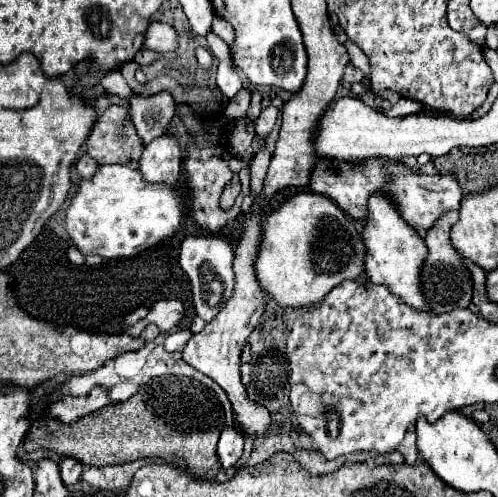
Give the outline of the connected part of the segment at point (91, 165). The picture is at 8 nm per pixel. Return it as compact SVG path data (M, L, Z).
M86 153L84 155L80 155L78 157L78 161L76 161L76 169L78 169L78 173L80 173L80 177L92 177L94 173L96 173L96 169L98 169L98 165L92 161L92 157L88 157Z

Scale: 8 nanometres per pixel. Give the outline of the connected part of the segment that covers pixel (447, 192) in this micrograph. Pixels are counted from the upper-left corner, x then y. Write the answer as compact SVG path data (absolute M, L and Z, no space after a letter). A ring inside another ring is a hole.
M368 157L358 163L350 163L348 173L340 173L338 169L328 169L328 161L320 161L310 175L310 191L320 193L324 197L330 197L346 215L358 221L366 221L368 213L368 199L372 193L382 193L388 197L400 217L418 233L426 235L426 231L448 211L460 209L462 191L458 187L458 181L452 177L442 175L420 175L406 167L400 161L386 159L386 157Z

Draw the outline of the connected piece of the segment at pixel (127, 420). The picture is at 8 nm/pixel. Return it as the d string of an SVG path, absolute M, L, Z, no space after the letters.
M176 373L168 377L156 377L154 385L146 385L146 389L138 389L136 395L132 395L124 403L114 403L100 413L90 413L86 417L80 417L74 423L62 423L56 417L44 417L36 419L28 433L26 433L26 445L30 451L38 449L52 449L58 455L74 457L76 461L82 461L90 467L102 467L102 465L120 465L120 463L132 463L136 459L146 457L158 457L172 465L190 467L194 471L194 477L214 481L218 475L218 461L216 461L216 445L220 439L222 429L226 427L226 413L224 405L216 401L216 393L208 389L208 385L200 385L200 381L192 381L192 377L176 377Z

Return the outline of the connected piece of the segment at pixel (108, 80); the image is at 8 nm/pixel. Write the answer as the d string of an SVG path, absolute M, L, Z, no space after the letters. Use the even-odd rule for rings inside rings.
M119 70L108 72L101 80L102 87L106 92L112 95L118 95L121 98L129 99L133 92L120 73Z

